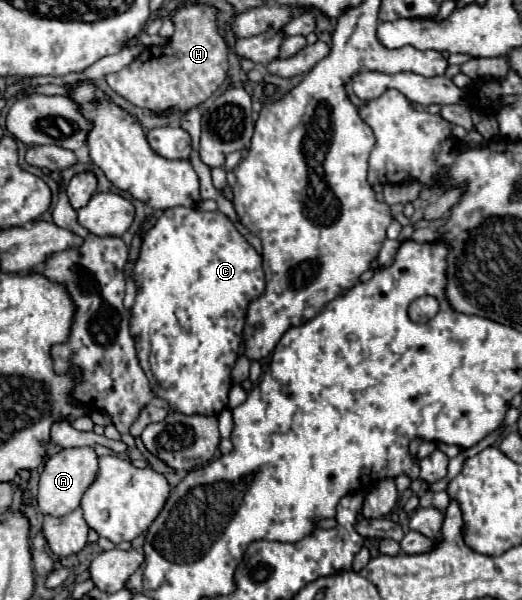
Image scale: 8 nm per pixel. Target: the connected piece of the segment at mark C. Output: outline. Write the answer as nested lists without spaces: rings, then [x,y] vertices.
[[[177,206],[165,210],[161,218],[157,218],[155,226],[143,236],[141,254],[133,272],[139,292],[131,308],[131,336],[151,340],[149,364],[155,378],[163,386],[159,396],[165,398],[177,412],[217,416],[227,408],[231,368],[241,346],[247,304],[265,290],[261,256],[251,244],[247,244],[223,212],[203,212],[199,208]]]

